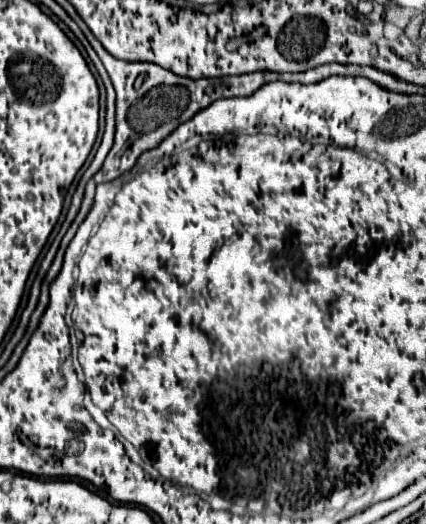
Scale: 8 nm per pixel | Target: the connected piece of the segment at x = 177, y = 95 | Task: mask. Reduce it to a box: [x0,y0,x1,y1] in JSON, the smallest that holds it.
[80,41,408,209]

